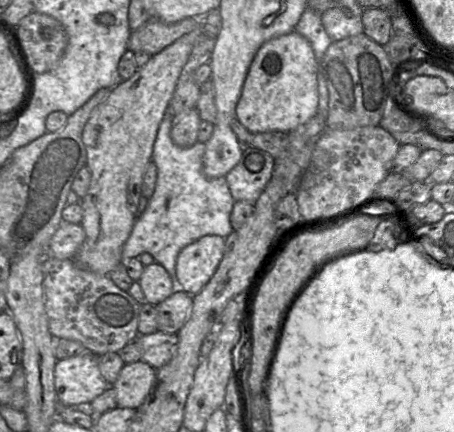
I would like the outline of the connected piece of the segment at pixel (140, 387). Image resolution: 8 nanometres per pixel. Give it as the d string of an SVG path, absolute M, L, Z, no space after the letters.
M143 360L124 364L116 381L117 406L138 409L156 382L156 369Z

